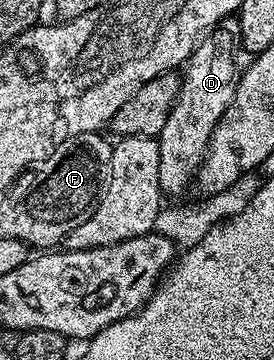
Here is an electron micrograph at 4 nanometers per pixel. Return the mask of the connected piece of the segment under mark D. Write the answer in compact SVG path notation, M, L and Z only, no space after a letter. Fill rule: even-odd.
M233 16L223 18L214 29L209 30L196 45L196 51L188 57L182 70L176 103L158 135L158 184L161 195L180 194L187 186L193 185L214 128L218 120L222 120L226 108L230 108L230 100L234 100L238 81L236 50L240 49L240 20Z

